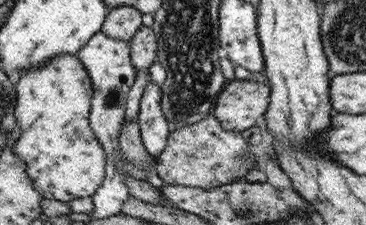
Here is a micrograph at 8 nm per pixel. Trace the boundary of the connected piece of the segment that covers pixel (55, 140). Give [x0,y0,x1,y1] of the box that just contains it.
[17,53,107,204]

